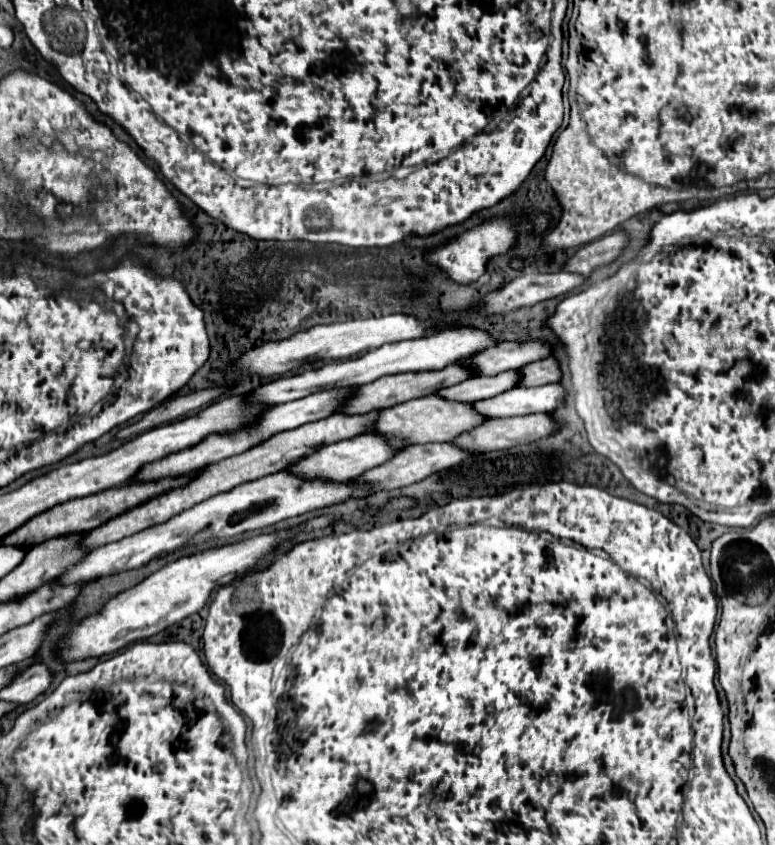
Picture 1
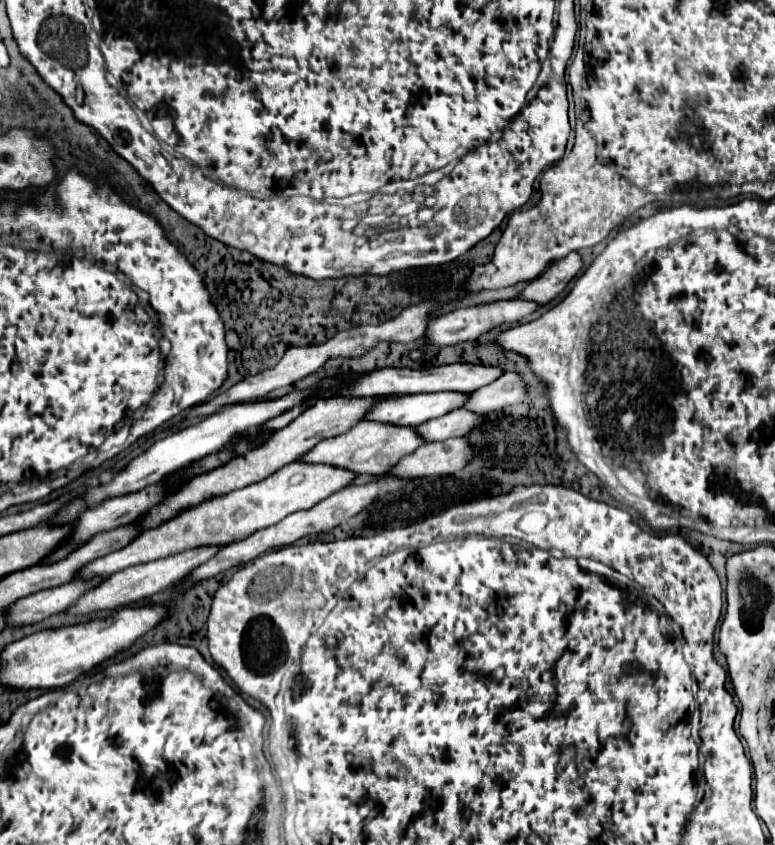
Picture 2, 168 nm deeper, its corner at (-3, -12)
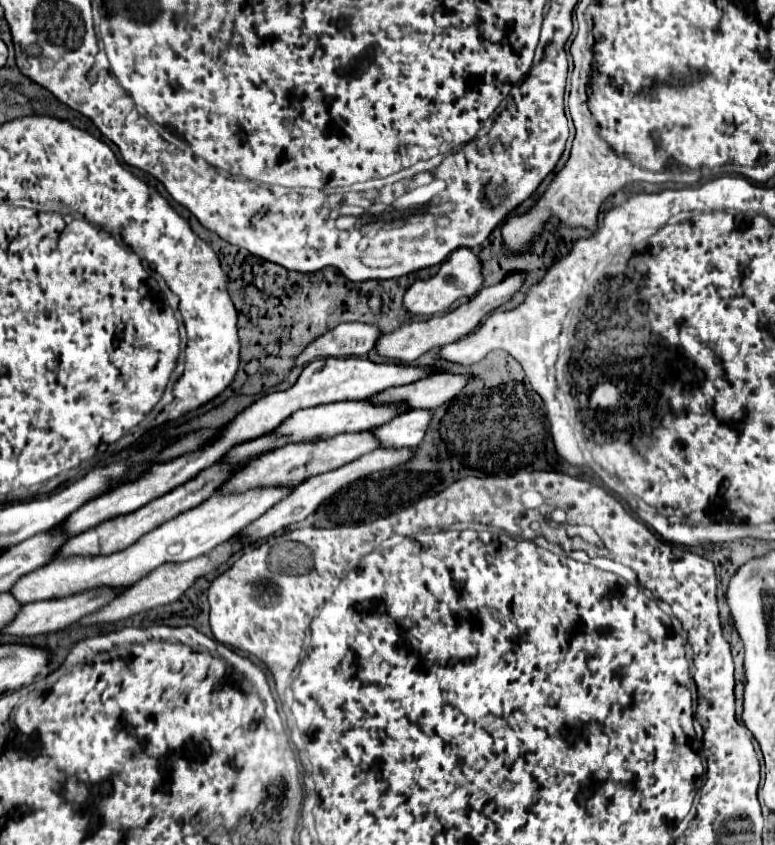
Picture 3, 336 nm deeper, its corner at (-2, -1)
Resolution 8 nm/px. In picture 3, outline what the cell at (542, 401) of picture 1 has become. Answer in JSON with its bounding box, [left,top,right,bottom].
[370,410,432,448]

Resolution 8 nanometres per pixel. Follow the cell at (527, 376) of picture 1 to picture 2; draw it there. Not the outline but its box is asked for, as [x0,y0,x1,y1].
[465,371,525,413]

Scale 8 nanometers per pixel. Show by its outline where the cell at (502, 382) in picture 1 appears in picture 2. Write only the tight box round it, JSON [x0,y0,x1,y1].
[369,393,467,425]

